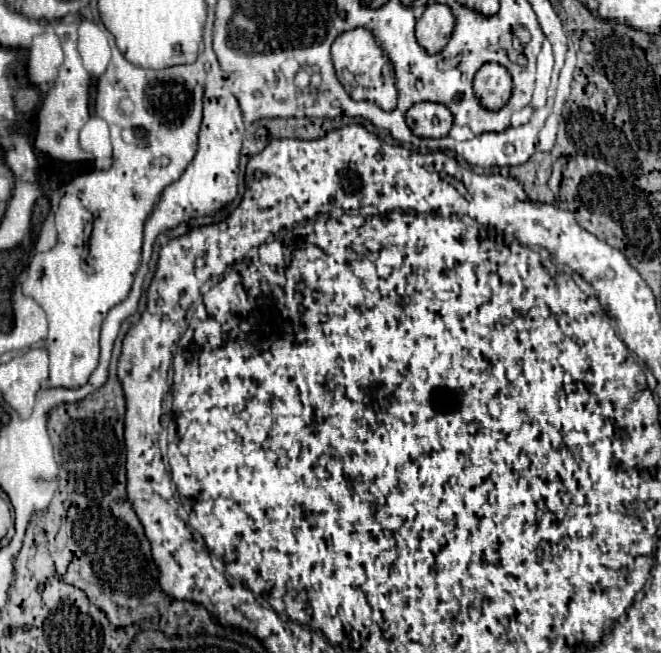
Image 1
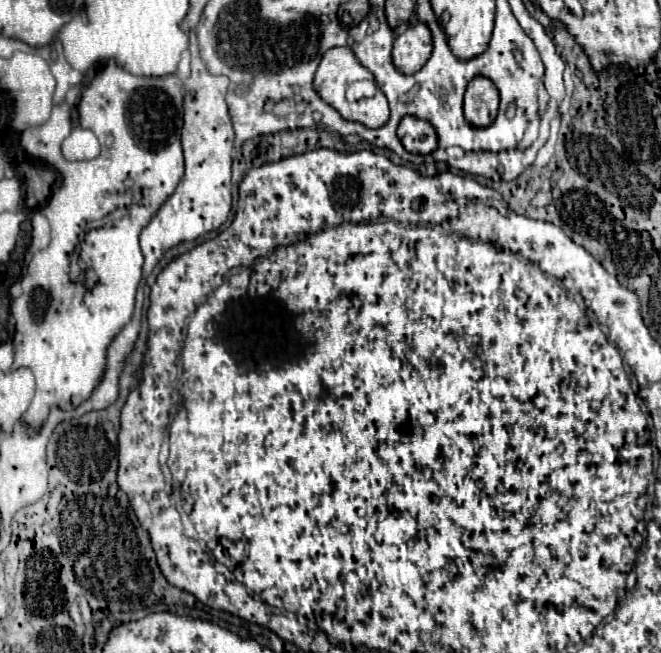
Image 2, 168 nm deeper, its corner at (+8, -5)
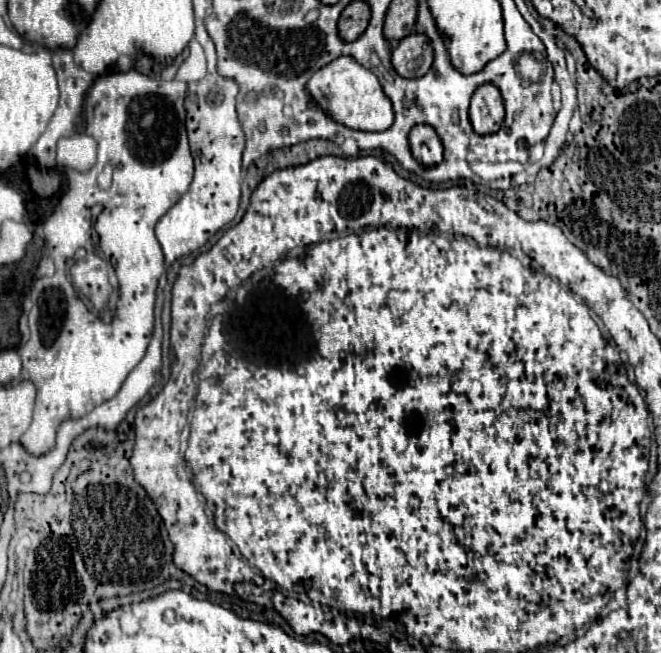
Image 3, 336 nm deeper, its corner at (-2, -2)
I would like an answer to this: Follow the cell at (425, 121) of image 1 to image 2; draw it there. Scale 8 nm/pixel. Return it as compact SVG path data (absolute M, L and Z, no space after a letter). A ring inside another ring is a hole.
M414 116L402 118L398 126L398 138L404 144L404 148L412 154L430 154L436 150L438 144L438 136L432 124Z

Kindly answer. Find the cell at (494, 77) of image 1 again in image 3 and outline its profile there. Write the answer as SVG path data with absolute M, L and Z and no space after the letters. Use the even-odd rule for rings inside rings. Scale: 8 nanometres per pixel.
M480 85L470 101L470 121L478 135L496 133L504 123L504 99L496 85Z

